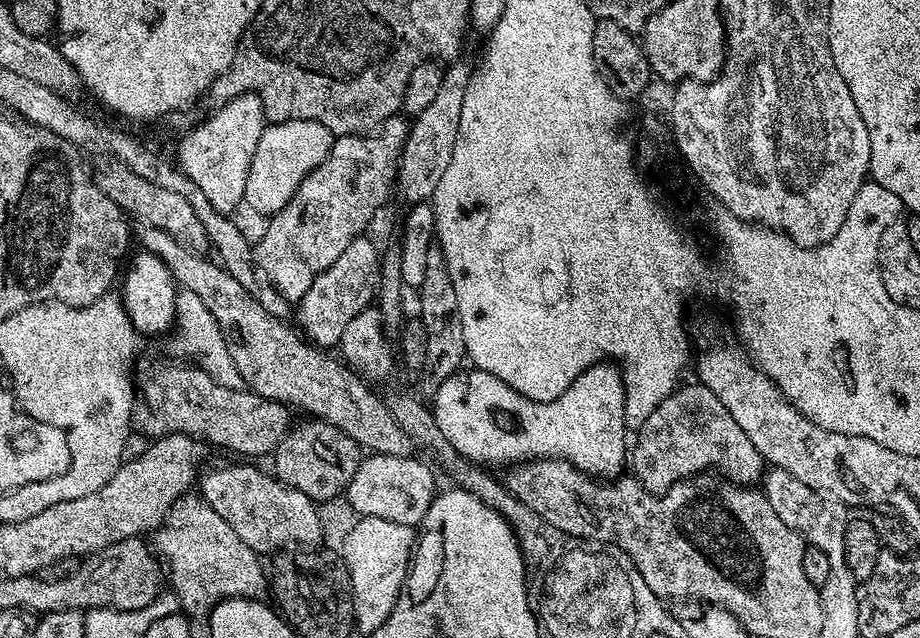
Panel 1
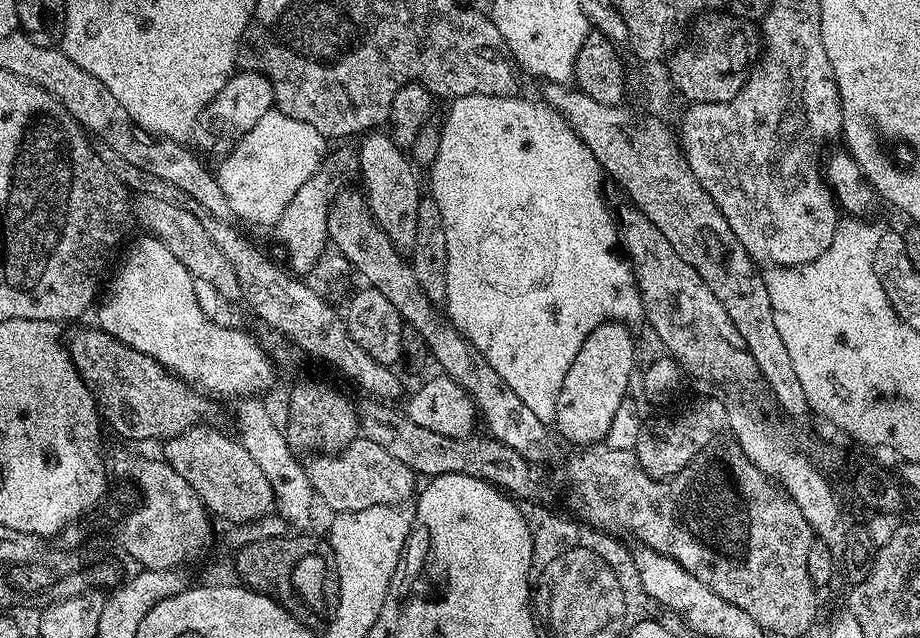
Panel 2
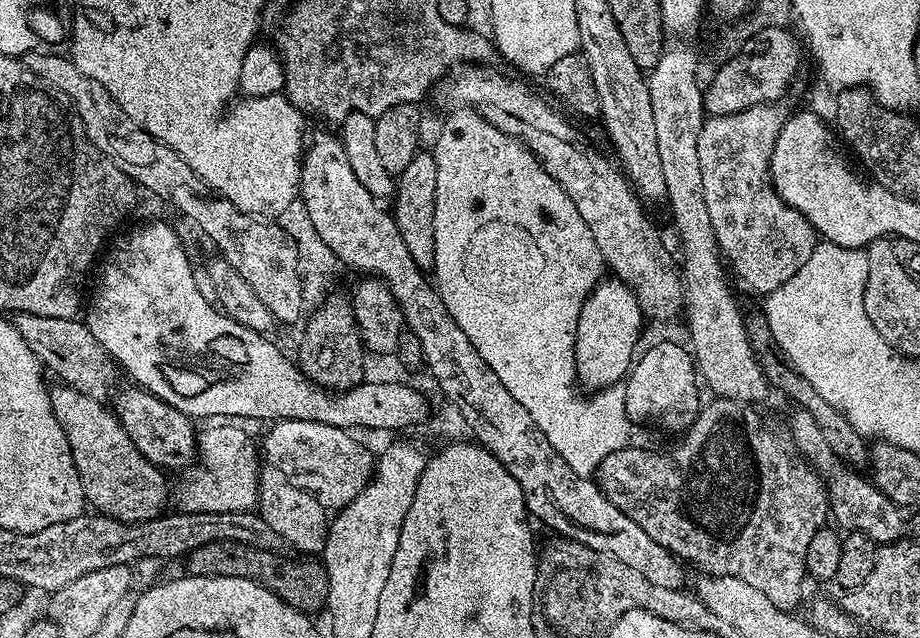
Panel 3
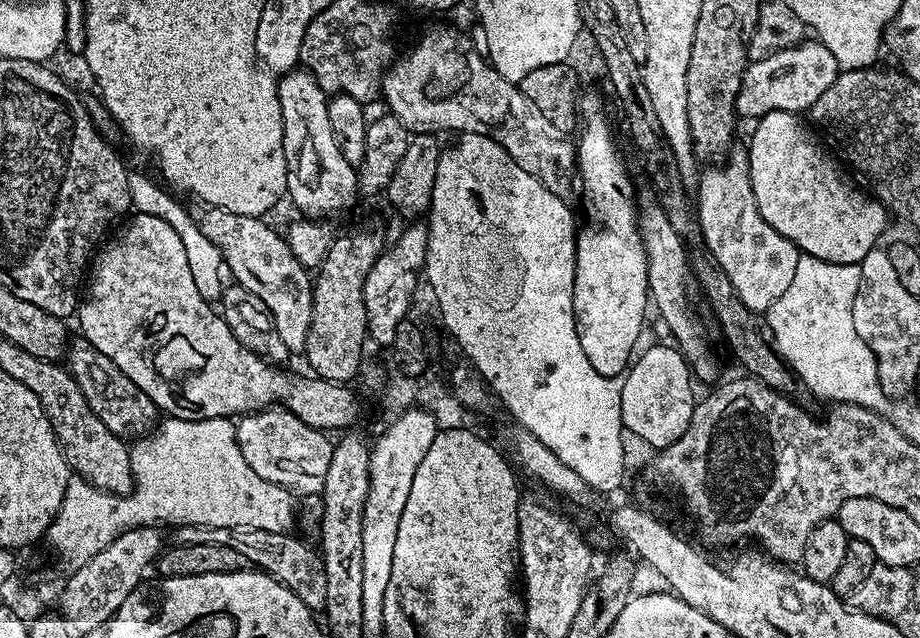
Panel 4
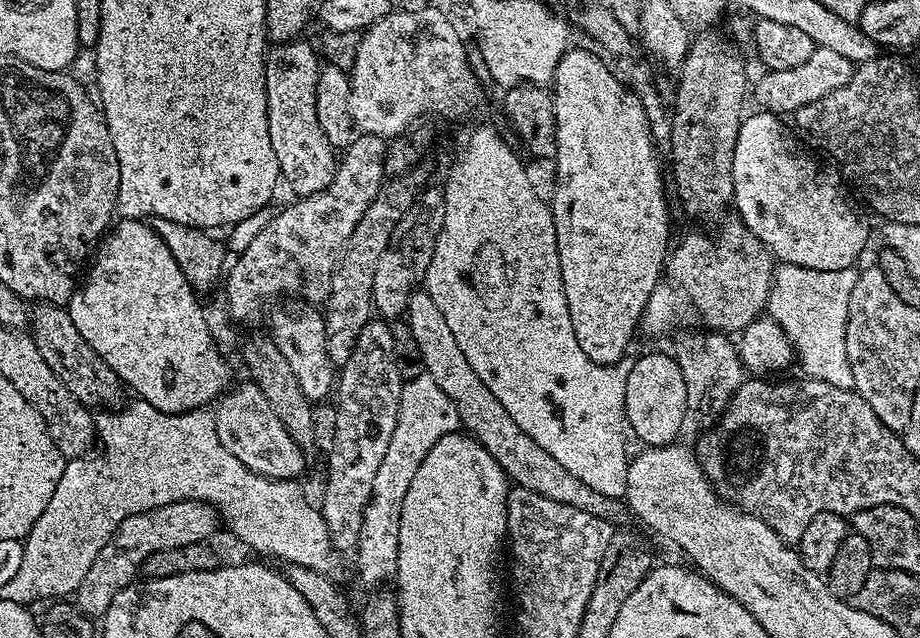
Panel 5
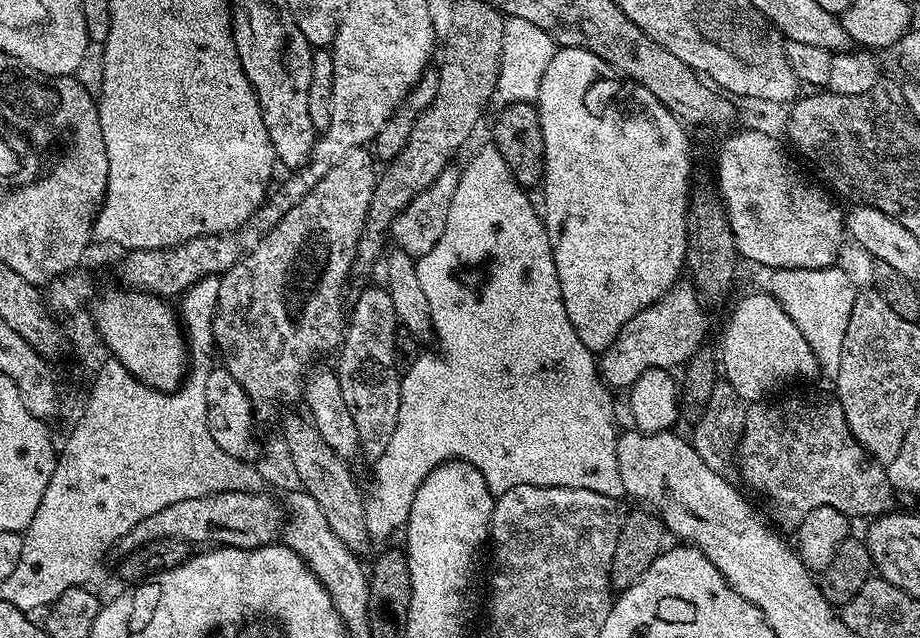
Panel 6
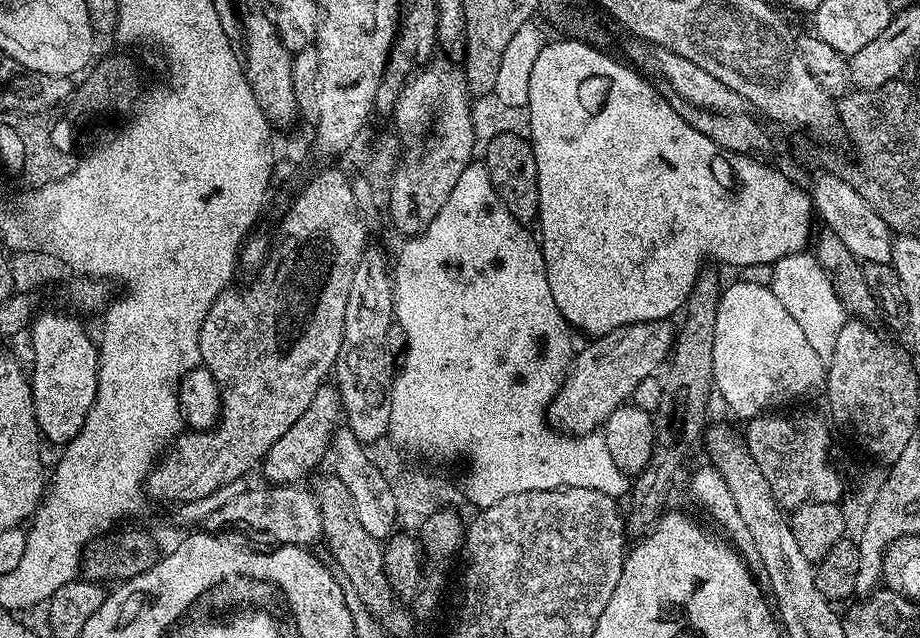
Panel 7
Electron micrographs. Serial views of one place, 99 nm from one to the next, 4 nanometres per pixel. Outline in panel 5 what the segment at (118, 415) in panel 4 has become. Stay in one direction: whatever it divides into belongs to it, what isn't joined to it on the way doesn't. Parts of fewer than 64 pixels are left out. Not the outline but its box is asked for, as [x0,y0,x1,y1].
[30,303,122,410]

